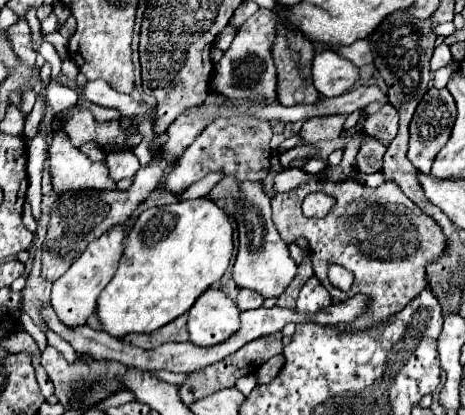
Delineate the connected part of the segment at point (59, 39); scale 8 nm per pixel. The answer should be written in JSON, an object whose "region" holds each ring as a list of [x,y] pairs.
{"region":[[[41,31],[41,34],[43,38],[42,41],[52,41],[52,44],[62,58],[66,58],[68,56],[67,39],[65,39],[63,35],[61,35],[59,32],[53,34],[45,34],[43,31]]]}

